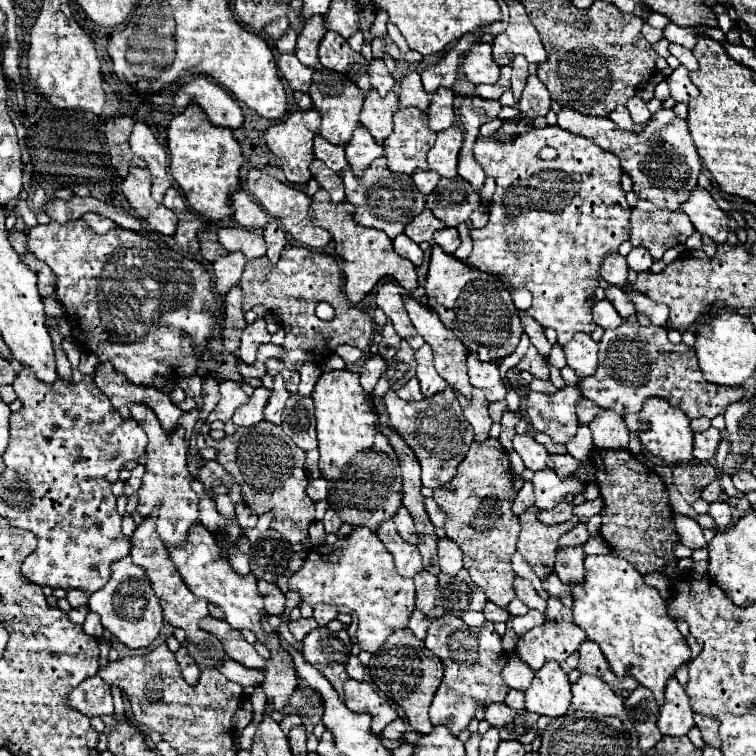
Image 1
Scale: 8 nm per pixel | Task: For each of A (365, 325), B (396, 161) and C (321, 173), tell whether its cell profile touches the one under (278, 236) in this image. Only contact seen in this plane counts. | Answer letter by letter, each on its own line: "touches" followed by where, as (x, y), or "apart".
A: touches (279, 257)
B: apart
C: apart

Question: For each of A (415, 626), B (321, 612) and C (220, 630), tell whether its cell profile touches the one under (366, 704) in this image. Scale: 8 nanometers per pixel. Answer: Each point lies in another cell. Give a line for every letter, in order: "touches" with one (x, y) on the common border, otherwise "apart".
A: apart
B: apart
C: apart

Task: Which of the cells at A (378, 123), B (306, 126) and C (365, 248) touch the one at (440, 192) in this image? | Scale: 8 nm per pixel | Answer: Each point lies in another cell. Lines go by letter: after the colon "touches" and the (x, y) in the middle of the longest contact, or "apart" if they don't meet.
A: apart
B: apart
C: apart

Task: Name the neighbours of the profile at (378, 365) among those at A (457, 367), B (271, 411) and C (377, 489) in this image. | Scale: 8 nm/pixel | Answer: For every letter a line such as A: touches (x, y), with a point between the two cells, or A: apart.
A: apart
B: apart
C: touches (362, 386)

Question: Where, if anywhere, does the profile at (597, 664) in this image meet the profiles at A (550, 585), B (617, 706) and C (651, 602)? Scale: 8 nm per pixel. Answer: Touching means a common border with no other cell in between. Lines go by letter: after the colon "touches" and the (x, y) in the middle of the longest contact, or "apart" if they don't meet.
A: apart
B: touches (591, 675)
C: touches (601, 651)

